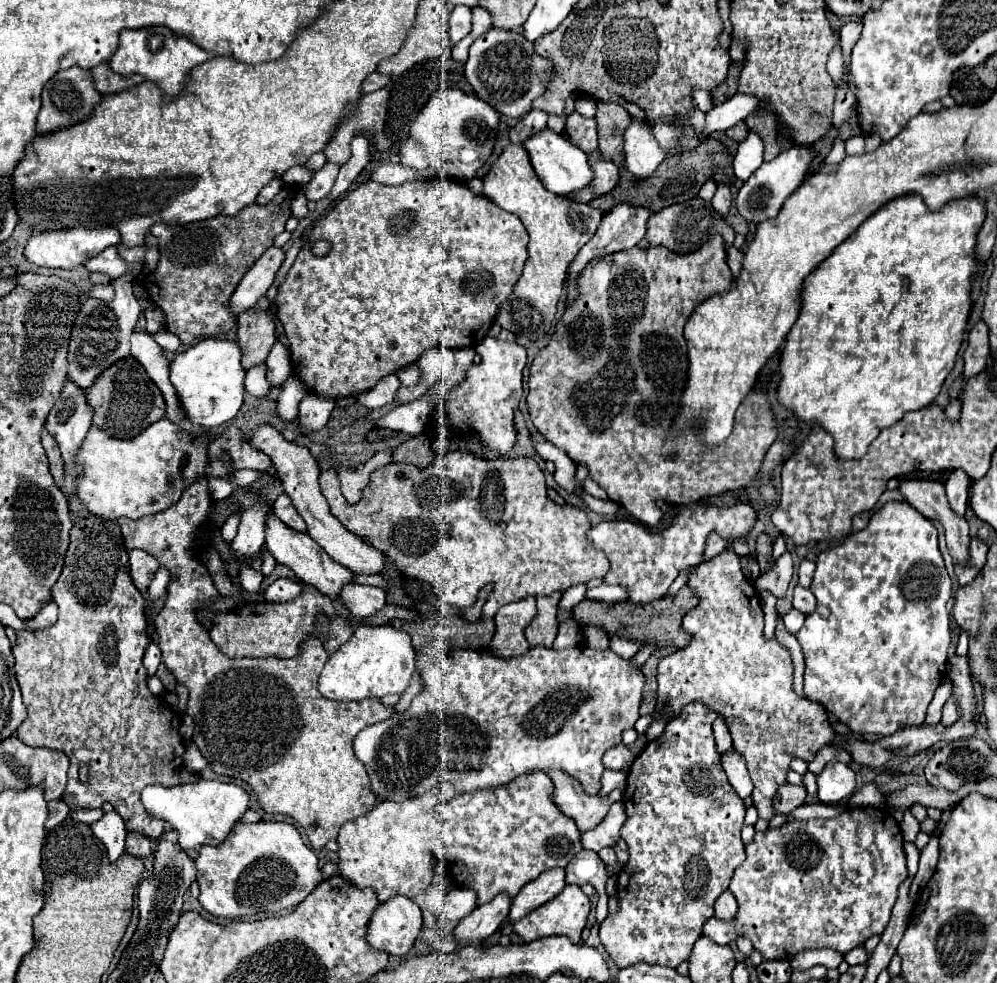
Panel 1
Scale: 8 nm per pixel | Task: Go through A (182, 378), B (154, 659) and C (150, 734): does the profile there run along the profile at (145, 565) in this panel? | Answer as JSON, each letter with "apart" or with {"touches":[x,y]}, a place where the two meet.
{"A":"apart","B":"apart","C":{"touches":[130,576]}}

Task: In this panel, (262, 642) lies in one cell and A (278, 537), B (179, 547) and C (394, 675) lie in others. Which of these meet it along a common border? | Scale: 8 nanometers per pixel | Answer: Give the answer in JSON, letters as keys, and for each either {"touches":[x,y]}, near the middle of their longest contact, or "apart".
{"A":{"touches":[318,590]},"B":{"touches":[269,656]},"C":{"touches":[345,641]}}

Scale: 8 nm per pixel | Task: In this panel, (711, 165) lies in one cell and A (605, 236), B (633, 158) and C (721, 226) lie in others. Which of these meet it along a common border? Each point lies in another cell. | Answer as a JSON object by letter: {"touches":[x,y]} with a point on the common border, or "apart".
{"A":{"touches":[630,203]},"B":{"touches":[646,178]},"C":{"touches":[674,203]}}

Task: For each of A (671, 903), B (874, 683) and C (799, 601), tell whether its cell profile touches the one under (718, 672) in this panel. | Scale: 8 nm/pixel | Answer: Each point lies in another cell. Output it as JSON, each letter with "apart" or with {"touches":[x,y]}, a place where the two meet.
{"A":{"touches":[689,703]},"B":{"touches":[818,703]},"C":"apart"}

